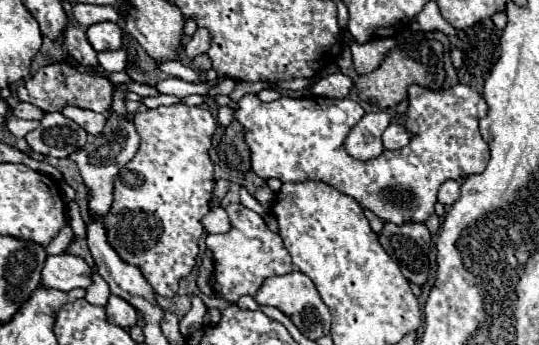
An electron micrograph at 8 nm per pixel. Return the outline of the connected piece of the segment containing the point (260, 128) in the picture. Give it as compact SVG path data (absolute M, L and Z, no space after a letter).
M411 85L409 87L409 109L407 109L407 121L405 127L411 133L409 145L405 145L401 151L393 153L381 153L377 159L369 161L357 161L349 157L343 147L343 141L349 131L359 123L359 119L365 115L363 107L353 99L327 99L327 97L281 97L271 103L263 103L257 95L245 95L239 103L233 103L229 96L216 95L216 103L219 106L233 105L237 107L235 119L245 129L245 141L251 147L251 165L253 171L261 179L279 179L283 183L287 181L323 181L327 185L333 185L337 191L353 197L363 209L373 211L383 223L425 223L429 215L433 215L433 207L437 201L437 191L441 183L449 179L467 179L471 175L479 175L489 159L489 147L487 141L483 141L479 131L479 121L487 113L485 99L471 89L469 85L453 85L449 89L427 89L423 85Z

